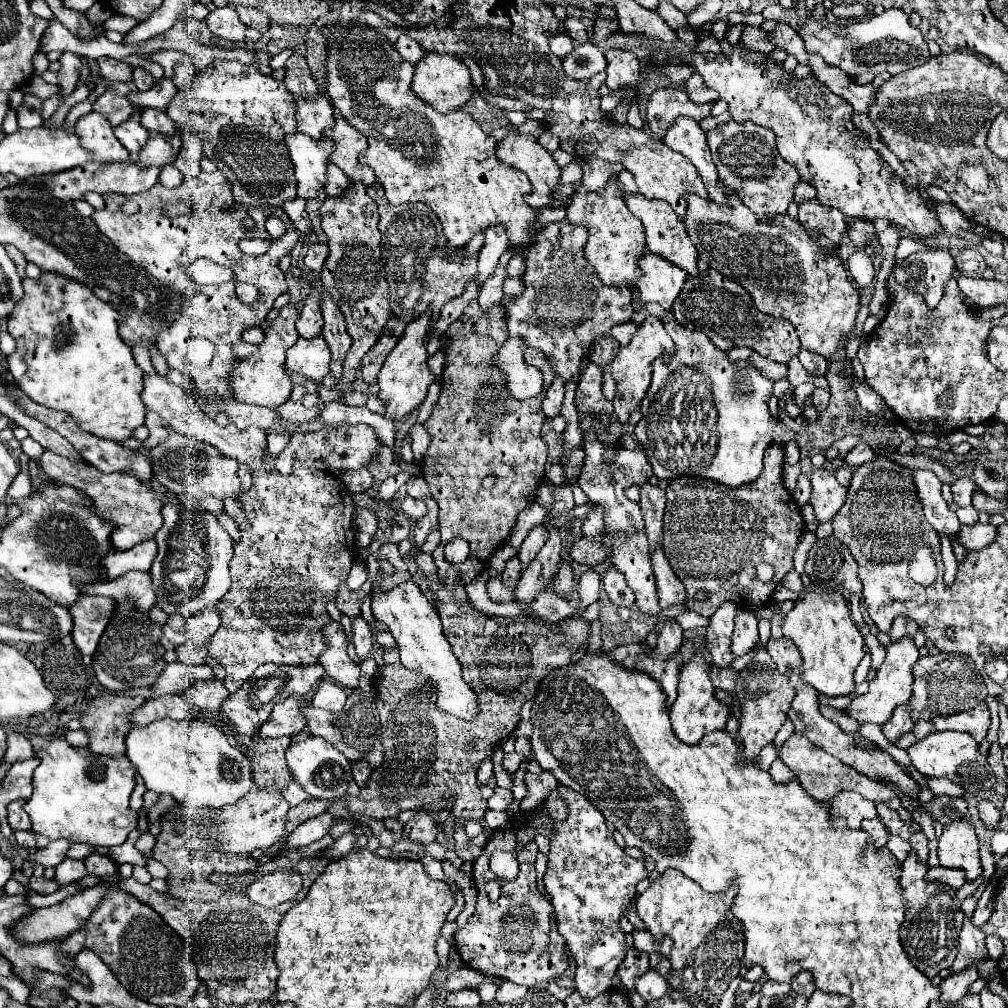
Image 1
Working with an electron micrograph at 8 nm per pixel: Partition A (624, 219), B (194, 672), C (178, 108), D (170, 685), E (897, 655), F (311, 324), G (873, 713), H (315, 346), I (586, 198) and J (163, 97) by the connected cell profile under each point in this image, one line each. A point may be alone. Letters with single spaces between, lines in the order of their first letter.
A I
B D
C
E G
F
H
J

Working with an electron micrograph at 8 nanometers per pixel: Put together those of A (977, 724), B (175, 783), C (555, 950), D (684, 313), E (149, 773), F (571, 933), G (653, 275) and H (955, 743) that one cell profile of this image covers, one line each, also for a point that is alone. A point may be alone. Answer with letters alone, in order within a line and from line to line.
A
B E
C
D
F
G
H

